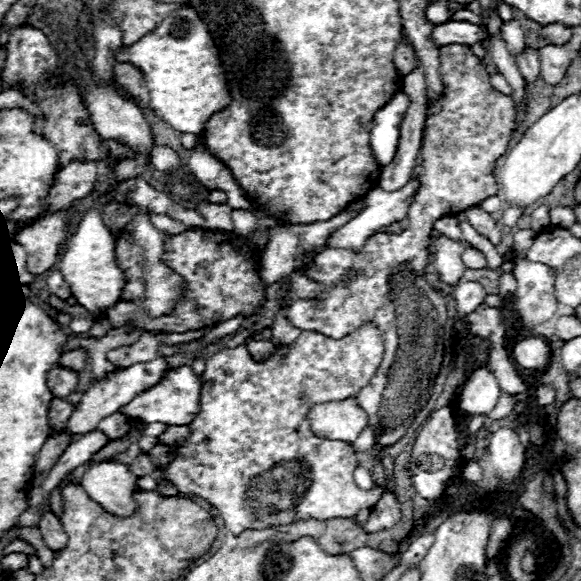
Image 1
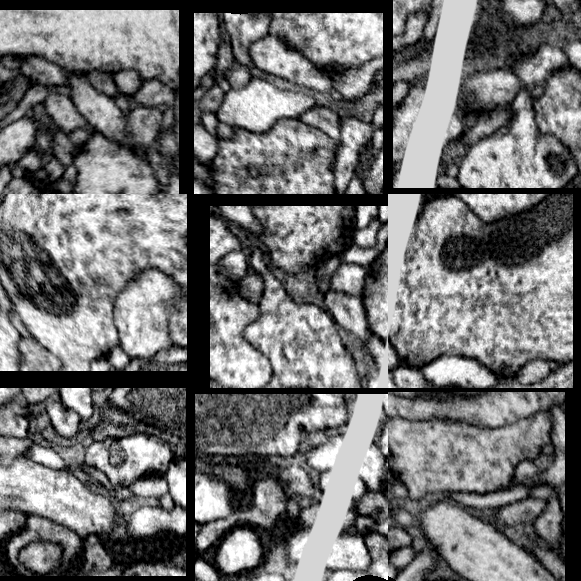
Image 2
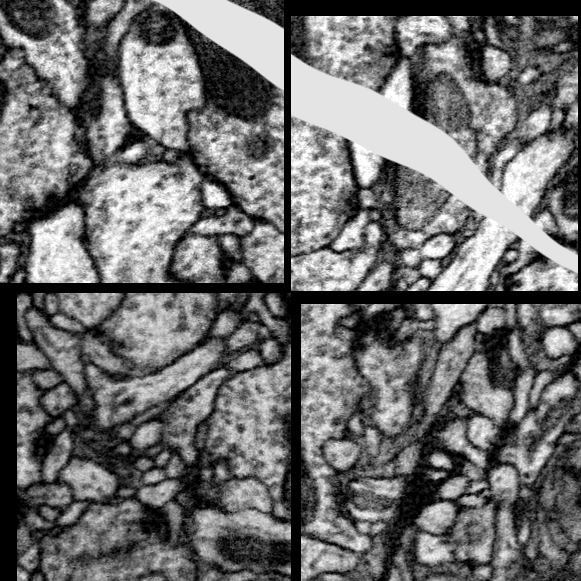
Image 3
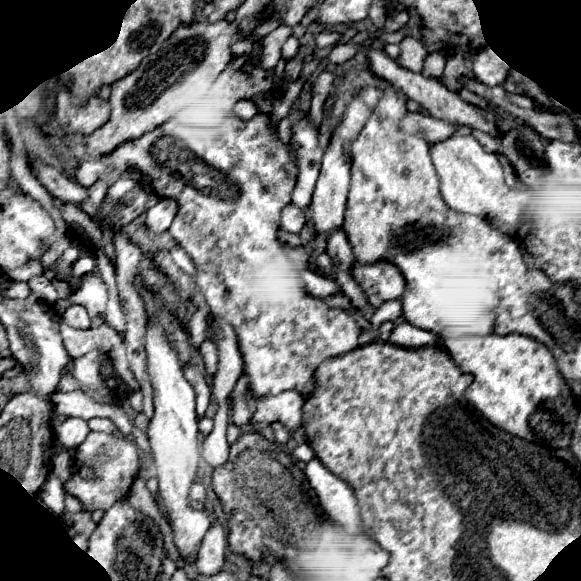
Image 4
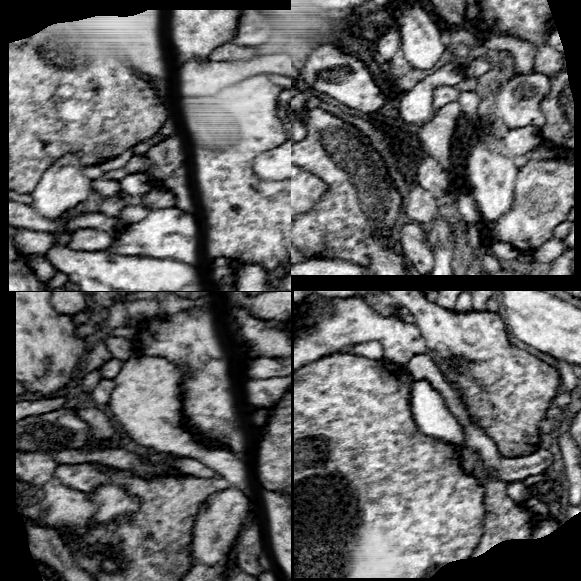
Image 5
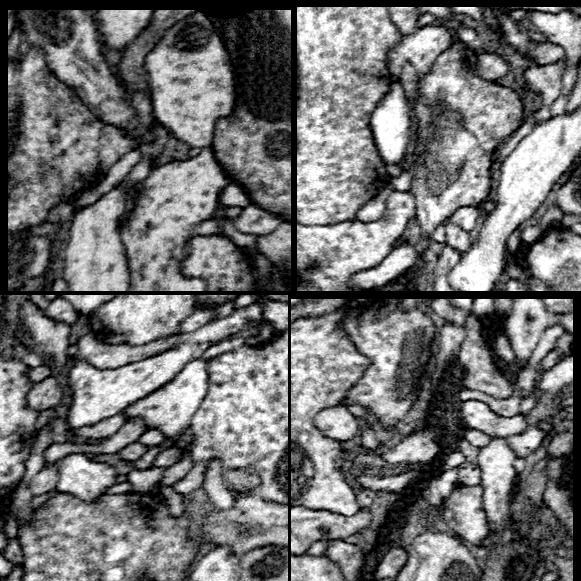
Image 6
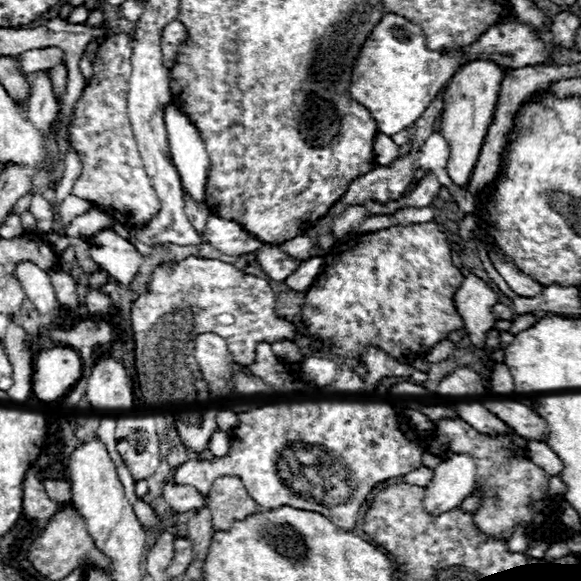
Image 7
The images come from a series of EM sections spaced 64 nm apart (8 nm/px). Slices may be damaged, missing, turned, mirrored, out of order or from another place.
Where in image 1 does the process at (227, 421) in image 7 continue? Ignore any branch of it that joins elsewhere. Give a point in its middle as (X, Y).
(367, 440)

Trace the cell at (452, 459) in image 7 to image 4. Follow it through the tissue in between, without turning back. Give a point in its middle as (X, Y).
(349, 4)

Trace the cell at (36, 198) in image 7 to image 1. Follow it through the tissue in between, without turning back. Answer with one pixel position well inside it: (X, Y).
(541, 216)

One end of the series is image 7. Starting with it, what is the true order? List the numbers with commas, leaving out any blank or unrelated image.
7, 2, 1, 5, 6, 3, 4

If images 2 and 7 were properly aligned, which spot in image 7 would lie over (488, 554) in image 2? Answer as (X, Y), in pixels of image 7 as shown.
(8, 127)

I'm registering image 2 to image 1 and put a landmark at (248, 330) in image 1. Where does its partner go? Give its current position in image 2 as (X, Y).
(259, 252)

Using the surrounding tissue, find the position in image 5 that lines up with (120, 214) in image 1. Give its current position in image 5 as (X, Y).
(195, 427)

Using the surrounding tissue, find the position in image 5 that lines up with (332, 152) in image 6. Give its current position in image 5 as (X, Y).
(366, 422)

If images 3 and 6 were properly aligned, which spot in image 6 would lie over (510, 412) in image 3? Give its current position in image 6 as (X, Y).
(505, 400)

